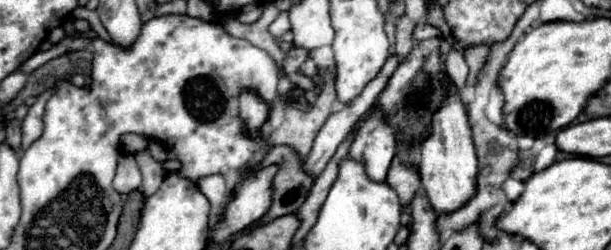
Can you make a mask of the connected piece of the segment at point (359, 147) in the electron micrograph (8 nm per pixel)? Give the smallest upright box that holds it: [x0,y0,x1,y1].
[349,107,395,181]

